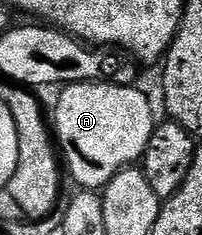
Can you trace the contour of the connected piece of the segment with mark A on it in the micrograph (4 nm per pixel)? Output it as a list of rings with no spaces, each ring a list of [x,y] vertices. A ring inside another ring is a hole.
[[[97,80],[94,82],[74,82],[59,91],[60,99],[56,102],[56,126],[54,122],[54,138],[62,155],[66,174],[77,182],[77,187],[103,191],[118,172],[135,167],[146,152],[146,144],[150,144],[152,131],[156,129],[157,119],[152,119],[152,106],[142,91],[135,85],[121,86],[119,81]]]

